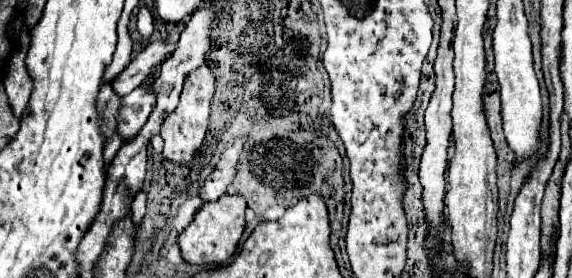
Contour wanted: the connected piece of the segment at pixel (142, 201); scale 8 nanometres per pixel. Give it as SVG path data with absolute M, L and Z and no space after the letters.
M140 191L140 193L134 197L134 201L132 201L132 218L135 229L138 229L140 226L140 221L142 221L142 217L144 217L144 213L146 213L146 193Z

